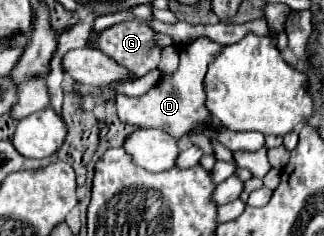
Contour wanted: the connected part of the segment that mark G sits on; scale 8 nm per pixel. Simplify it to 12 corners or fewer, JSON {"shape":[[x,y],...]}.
{"shape":[[138,20],[98,32],[92,48],[130,78],[160,62],[152,30]]}

